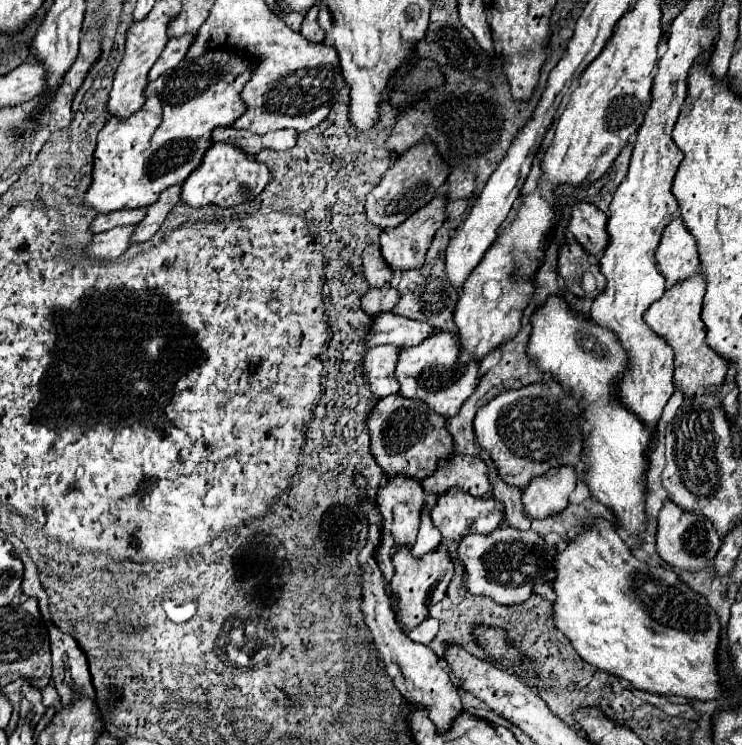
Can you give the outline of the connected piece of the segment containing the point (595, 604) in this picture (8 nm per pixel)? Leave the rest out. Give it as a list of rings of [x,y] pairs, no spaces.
[[[598,519],[590,529],[578,533],[568,547],[556,555],[554,565],[554,593],[558,597],[554,603],[554,623],[572,641],[586,663],[626,679],[638,691],[698,701],[712,701],[724,695],[716,669],[720,619],[700,593],[678,579],[674,569],[652,567],[638,561],[620,539],[616,527],[604,519]]]

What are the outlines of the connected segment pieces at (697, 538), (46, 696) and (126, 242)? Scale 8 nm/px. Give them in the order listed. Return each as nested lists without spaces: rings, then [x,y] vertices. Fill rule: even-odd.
[[[670,499],[664,503],[660,515],[658,515],[658,531],[656,531],[656,551],[658,555],[674,569],[686,569],[686,571],[700,571],[706,565],[710,565],[720,549],[720,537],[712,523],[704,519],[702,515],[684,511],[682,507],[676,507]]]
[[[49,684],[46,686],[46,688],[40,689],[42,694],[42,704],[45,707],[53,706],[58,712],[62,709],[63,705],[60,702],[56,689],[52,687],[54,686]]]
[[[136,225],[116,227],[112,231],[104,231],[100,235],[94,235],[92,243],[86,247],[86,253],[90,257],[98,257],[98,259],[116,259],[130,247],[134,229],[136,229]]]

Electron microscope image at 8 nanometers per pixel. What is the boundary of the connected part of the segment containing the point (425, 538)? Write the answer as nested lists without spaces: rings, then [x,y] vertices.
[[[422,511],[422,523],[420,523],[420,531],[418,531],[418,539],[412,547],[412,555],[414,557],[422,557],[424,553],[428,553],[432,547],[438,547],[442,541],[440,531],[434,527],[428,511]]]

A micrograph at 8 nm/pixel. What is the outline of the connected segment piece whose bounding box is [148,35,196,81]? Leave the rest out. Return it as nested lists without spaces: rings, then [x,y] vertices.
[[[182,35],[176,39],[170,39],[166,49],[162,51],[162,55],[158,57],[158,61],[154,63],[154,67],[150,69],[150,81],[156,81],[156,77],[160,77],[166,69],[176,67],[188,53],[188,49],[192,47],[192,43],[196,41],[196,35]]]

